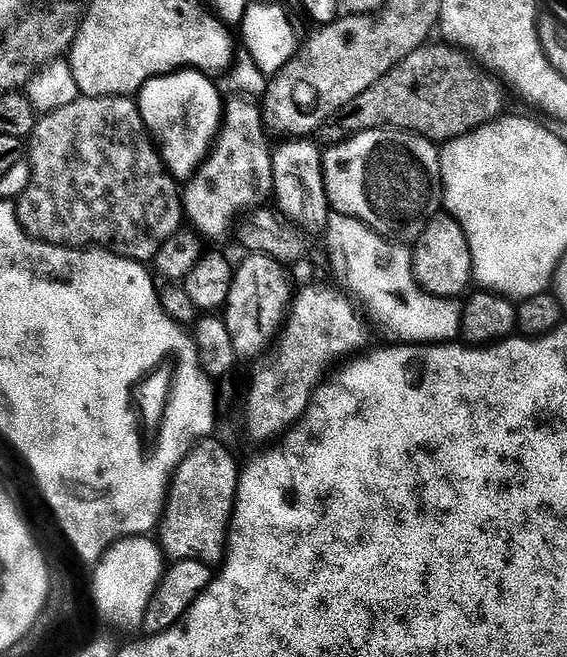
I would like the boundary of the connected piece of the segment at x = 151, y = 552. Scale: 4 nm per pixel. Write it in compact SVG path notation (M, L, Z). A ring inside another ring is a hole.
M150 536L143 540L130 540L120 544L106 558L98 574L98 598L106 616L135 633L144 625L146 609L166 571L166 557L159 543Z

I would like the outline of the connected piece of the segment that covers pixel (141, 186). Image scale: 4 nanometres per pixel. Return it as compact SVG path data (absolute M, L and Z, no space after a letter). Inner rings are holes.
M80 96L68 106L56 108L52 112L41 115L36 121L36 128L30 137L30 143L26 148L26 156L32 165L32 177L30 186L15 201L16 217L29 236L41 240L43 244L56 244L59 248L90 248L97 247L111 250L118 256L125 256L128 260L141 262L155 261L160 248L167 245L180 228L184 220L186 209L182 203L182 192L177 181L166 171L164 161L154 143L148 127L140 113L139 103L131 96Z

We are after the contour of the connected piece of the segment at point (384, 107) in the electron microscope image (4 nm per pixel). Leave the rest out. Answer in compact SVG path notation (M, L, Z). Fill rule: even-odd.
M432 42L414 50L384 77L339 109L334 118L329 119L326 124L329 141L339 142L347 140L349 136L356 136L359 132L390 128L401 132L413 132L433 142L447 142L473 132L484 124L499 120L504 112L502 110L505 89L475 63L468 53L461 52L459 48L447 42L439 43Z

